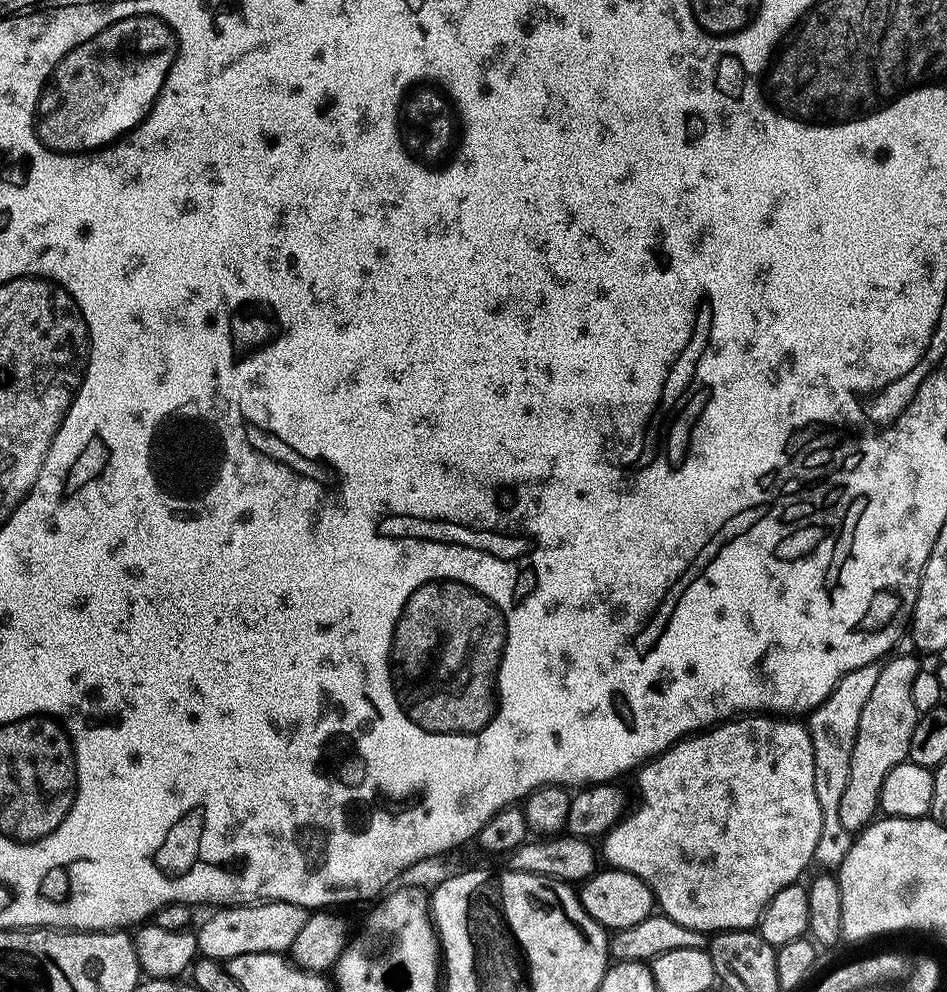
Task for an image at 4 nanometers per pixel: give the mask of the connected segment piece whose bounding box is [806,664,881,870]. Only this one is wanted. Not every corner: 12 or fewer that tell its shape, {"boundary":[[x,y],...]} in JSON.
{"boundary":[[880,664],[854,670],[806,727],[822,806],[815,863],[838,870],[854,834],[842,794]]}

